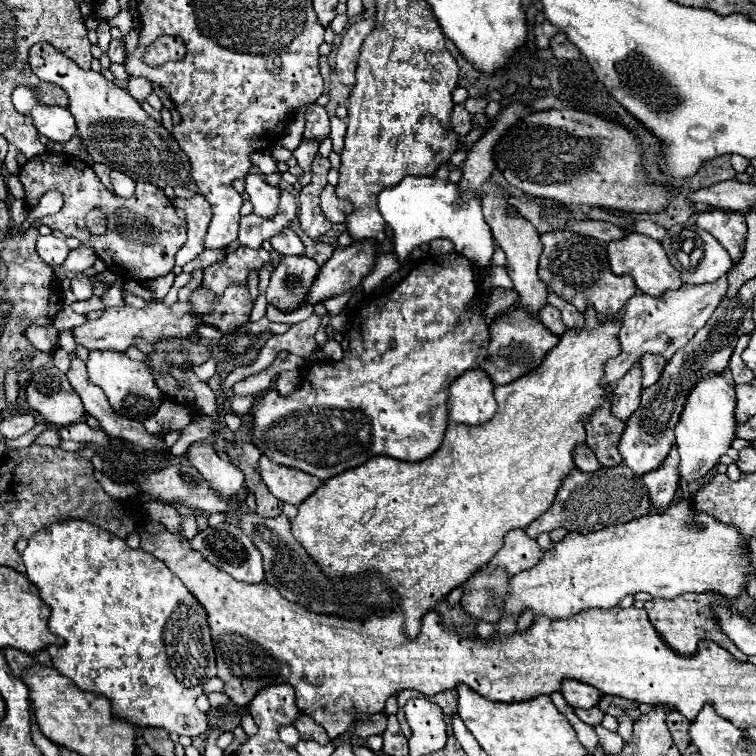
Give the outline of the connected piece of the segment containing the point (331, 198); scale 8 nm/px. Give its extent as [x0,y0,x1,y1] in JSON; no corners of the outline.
[321,184,351,224]

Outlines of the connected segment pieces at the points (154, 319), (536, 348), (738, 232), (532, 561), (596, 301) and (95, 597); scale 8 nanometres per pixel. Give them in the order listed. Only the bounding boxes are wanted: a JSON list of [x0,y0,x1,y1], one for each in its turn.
[[73,302,199,352],[483,308,559,386],[697,210,747,262],[489,528,543,574],[539,230,637,320],[23,520,217,738]]

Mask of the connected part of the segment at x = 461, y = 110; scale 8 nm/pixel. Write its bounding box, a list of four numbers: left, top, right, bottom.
[451,104,473,136]

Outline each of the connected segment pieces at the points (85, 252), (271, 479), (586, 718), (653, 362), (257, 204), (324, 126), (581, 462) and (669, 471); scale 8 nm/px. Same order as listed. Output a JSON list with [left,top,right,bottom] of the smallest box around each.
[[61,244,97,272],[257,456,321,506],[575,706,605,726],[641,354,665,386],[245,174,281,218],[305,104,329,142],[573,444,601,472],[643,450,679,510]]

